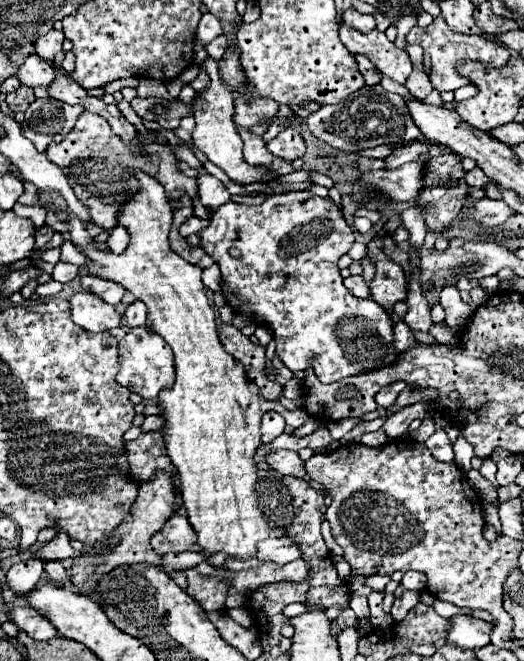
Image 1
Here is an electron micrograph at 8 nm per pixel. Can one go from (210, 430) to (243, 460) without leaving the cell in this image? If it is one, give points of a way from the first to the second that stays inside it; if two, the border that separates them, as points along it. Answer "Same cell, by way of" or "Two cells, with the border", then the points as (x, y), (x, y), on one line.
Same cell, by way of (229, 465)

